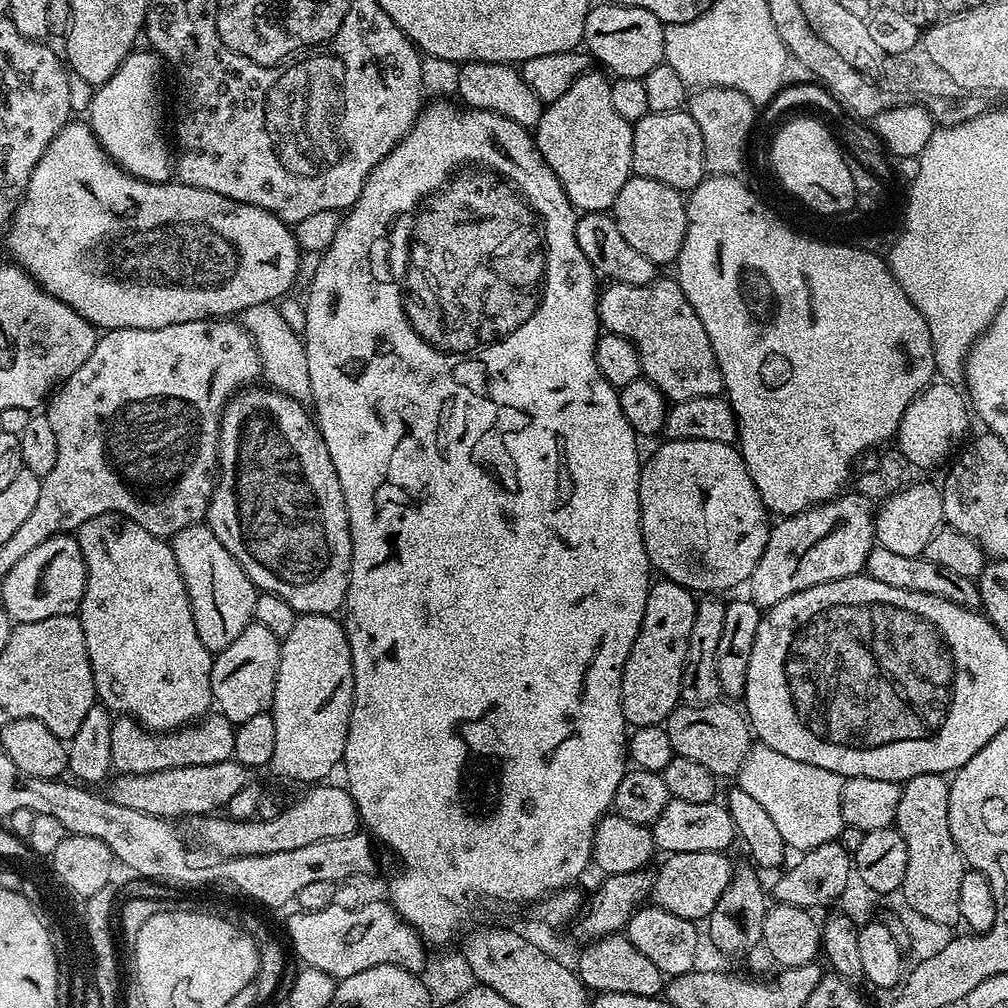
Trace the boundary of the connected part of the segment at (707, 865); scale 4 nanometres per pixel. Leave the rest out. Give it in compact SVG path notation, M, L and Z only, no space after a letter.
M699 852L698 854L671 853L668 860L655 873L651 899L655 907L666 910L670 914L678 914L678 918L686 918L693 922L707 921L714 910L718 898L726 890L734 871L734 864L722 852Z

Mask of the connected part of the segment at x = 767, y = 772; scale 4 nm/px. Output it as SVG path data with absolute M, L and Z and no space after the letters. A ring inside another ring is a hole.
M759 742L753 743L752 749L746 754L746 762L742 762L738 773L738 787L746 790L746 794L751 794L766 809L766 814L770 814L770 819L774 822L774 826L778 826L778 834L782 834L785 845L789 849L797 848L797 853L800 854L809 852L811 848L817 848L823 844L830 844L841 839L840 831L845 831L846 828L842 818L842 786L844 782L845 777L834 774L830 770L822 770L822 766L810 766L806 762L794 762L794 758L786 758L786 754L778 754L778 750L770 750L770 746Z

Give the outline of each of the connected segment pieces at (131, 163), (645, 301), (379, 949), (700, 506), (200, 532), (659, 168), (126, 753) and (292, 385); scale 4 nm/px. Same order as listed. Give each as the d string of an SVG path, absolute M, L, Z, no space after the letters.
M134 50L114 70L105 84L99 85L92 96L86 123L106 154L124 172L151 184L171 181L174 176L174 156L170 144L164 141L164 128L160 125L160 92L156 89L156 75L162 61L151 50Z
M657 278L651 284L609 283L607 287L605 292L603 289L599 293L596 302L596 314L600 318L601 329L632 342L638 352L643 379L650 381L663 394L665 400L675 402L690 398L706 398L719 396L724 392L724 379L714 358L714 350L706 334L706 326L702 326L702 318L694 314L694 306L686 302L686 294L682 294L680 285L675 279Z
M380 900L360 904L357 908L343 908L340 902L334 902L328 908L317 912L296 910L288 920L288 940L292 943L297 958L301 960L299 963L322 970L337 982L376 966L400 967L408 972L420 974L426 965L426 957L424 958L426 945L423 938L408 923L400 919L391 904Z
M670 440L661 443L661 448L652 457L643 461L640 469L640 525L642 538L646 546L649 565L660 571L659 575L666 580L673 580L683 588L691 588L696 594L724 594L727 588L743 585L754 574L754 566L758 566L758 558L762 558L762 550L766 550L766 542L770 531L770 516L763 502L760 501L758 490L750 478L744 465L744 459L733 445L722 442L706 442L705 440Z
M207 523L186 526L171 537L170 543L178 570L186 582L198 638L202 638L202 646L206 646L209 652L218 653L230 646L230 642L234 642L234 638L238 638L238 634L253 623L252 611L258 589L246 570L242 570L239 562L232 557L230 550L226 550L226 546L214 538Z
M686 110L679 112L649 112L632 130L632 171L642 178L662 182L687 194L705 179L702 130Z
M209 714L183 730L173 730L167 734L142 730L141 725L131 718L116 718L110 730L112 767L120 774L154 774L158 770L171 768L210 766L233 759L235 737L235 727L219 714Z
M275 303L250 306L242 313L242 323L256 344L263 379L275 391L294 398L299 404L307 405L312 399L312 391L310 390L310 366L306 363L304 341L301 333L297 329L295 332L288 325L287 318L276 307Z

